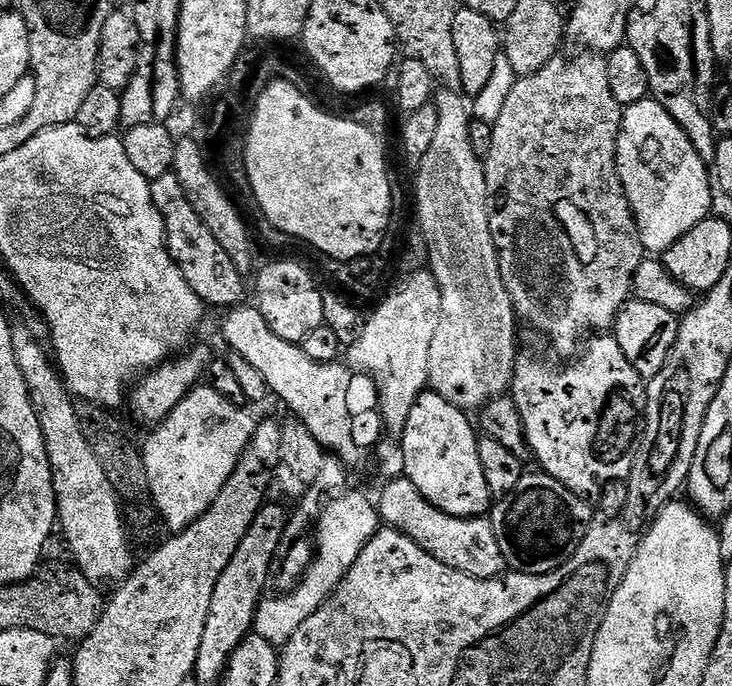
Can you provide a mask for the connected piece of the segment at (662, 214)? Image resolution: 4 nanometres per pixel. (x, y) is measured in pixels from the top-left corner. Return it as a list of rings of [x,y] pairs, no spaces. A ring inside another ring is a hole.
[[[645,98],[627,105],[620,118],[620,133],[617,142],[617,170],[622,186],[628,184],[625,192],[632,207],[632,219],[640,231],[640,241],[648,254],[666,254],[674,242],[678,242],[698,222],[709,219],[712,208],[714,184],[710,179],[709,165],[700,157],[698,150],[686,138],[686,130],[670,118],[667,110],[658,101]]]

